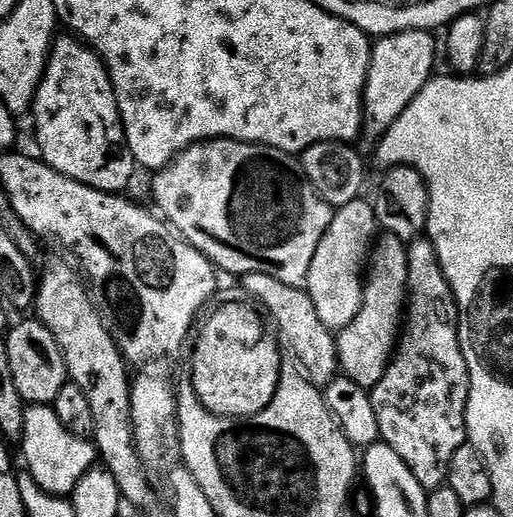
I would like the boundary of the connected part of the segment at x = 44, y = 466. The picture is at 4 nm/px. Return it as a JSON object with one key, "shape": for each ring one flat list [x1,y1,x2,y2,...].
{"shape":[[27,404,20,448,26,460,25,472,30,473,44,491,55,497,73,494,76,483,80,483,80,479,95,468,99,460,93,440,72,435,72,431,68,431,64,423,56,419,56,411,49,405]]}

